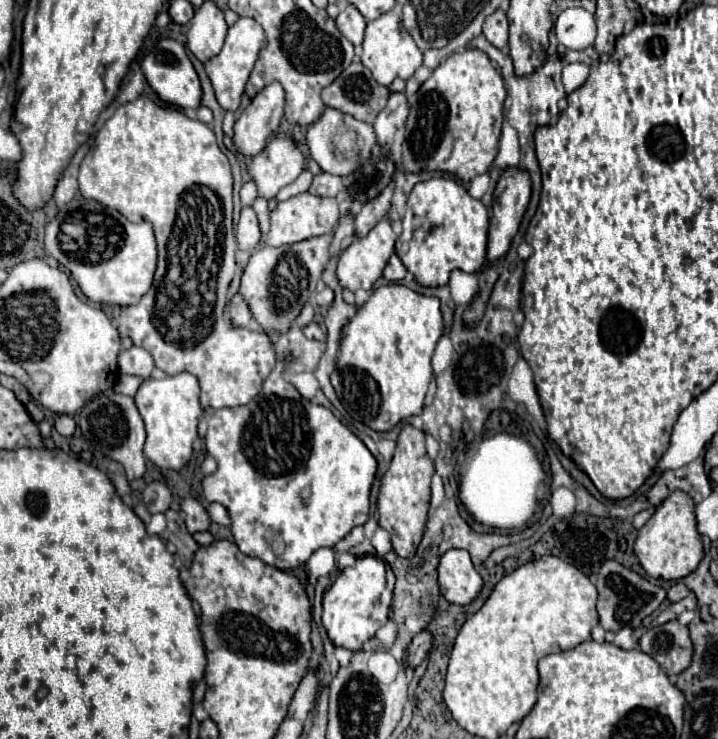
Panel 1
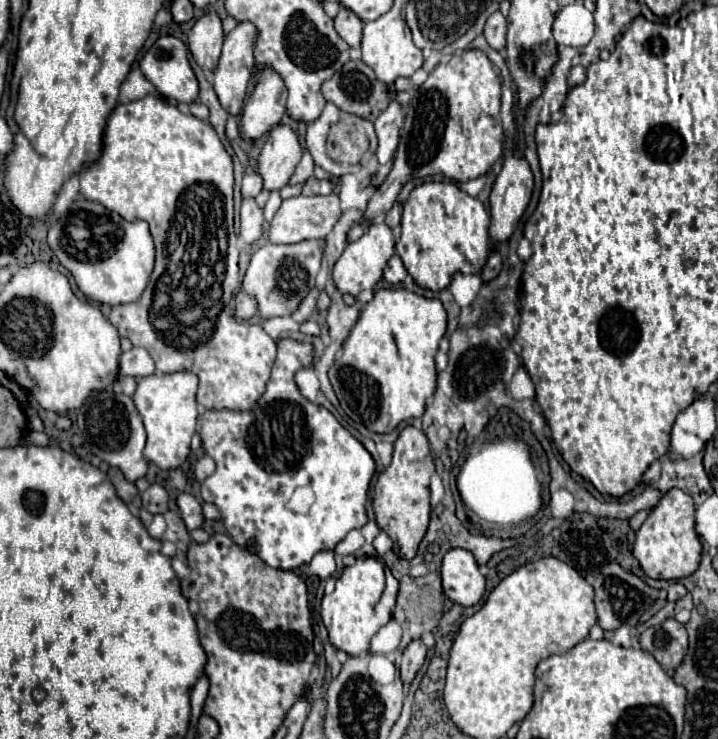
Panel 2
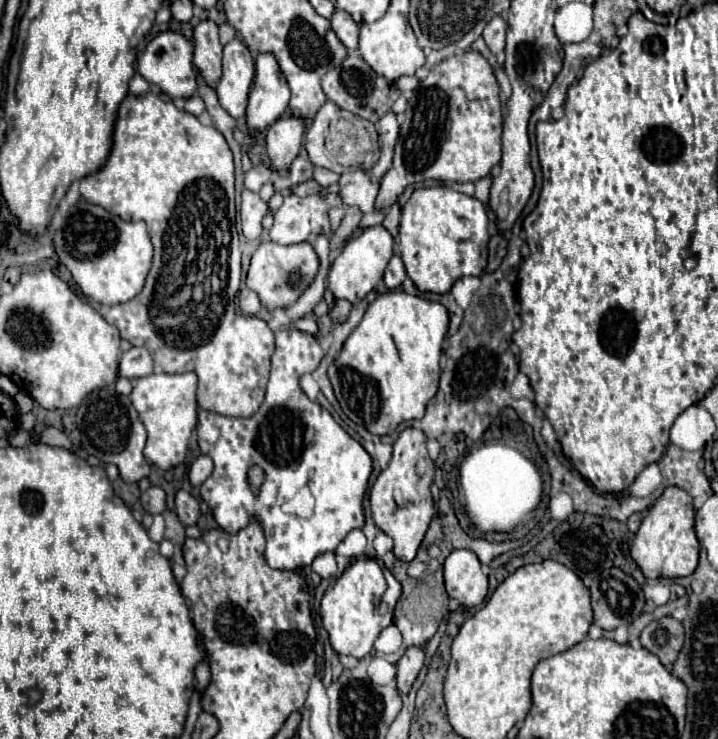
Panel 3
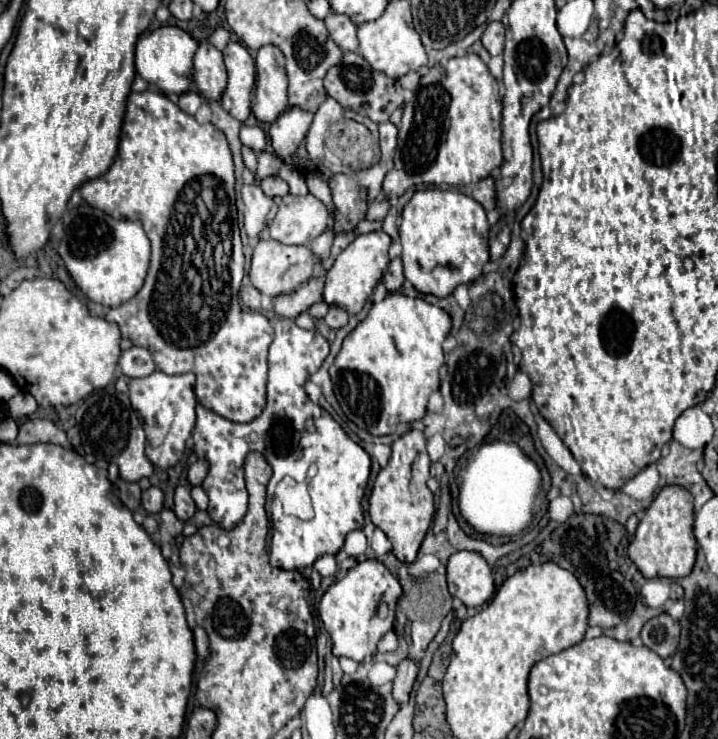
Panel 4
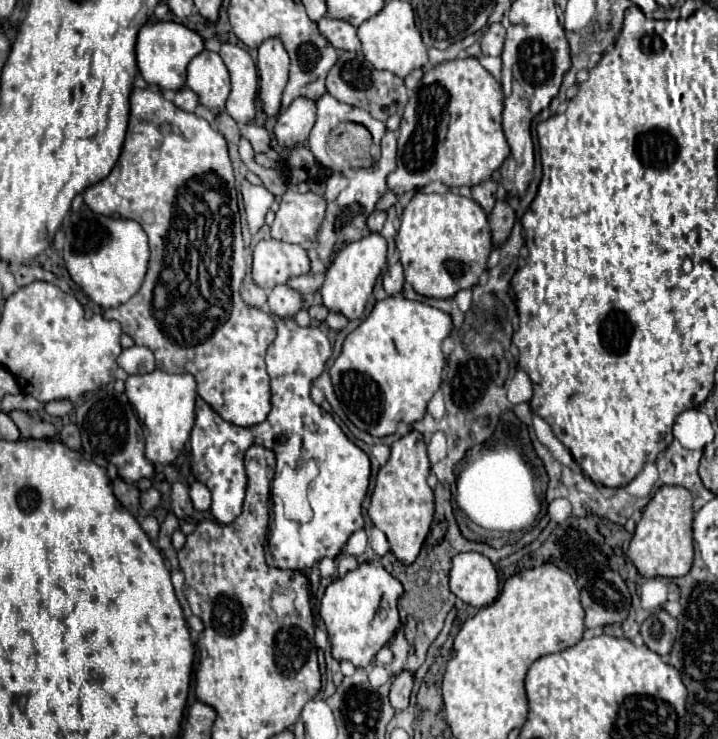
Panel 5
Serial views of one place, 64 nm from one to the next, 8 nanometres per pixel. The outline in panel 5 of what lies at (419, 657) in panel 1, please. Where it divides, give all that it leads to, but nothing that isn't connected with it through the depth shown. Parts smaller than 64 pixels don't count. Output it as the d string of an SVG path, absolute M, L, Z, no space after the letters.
M402 670L400 674L394 676L392 690L390 690L390 702L396 710L404 710L408 706L412 684L414 684L414 674L408 670Z

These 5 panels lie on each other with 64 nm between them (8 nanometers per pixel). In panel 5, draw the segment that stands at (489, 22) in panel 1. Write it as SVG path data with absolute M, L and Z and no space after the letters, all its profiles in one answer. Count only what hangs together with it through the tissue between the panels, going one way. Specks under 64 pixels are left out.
M490 24L480 40L482 52L488 56L500 56L504 46L504 36L506 36L506 30L502 24Z

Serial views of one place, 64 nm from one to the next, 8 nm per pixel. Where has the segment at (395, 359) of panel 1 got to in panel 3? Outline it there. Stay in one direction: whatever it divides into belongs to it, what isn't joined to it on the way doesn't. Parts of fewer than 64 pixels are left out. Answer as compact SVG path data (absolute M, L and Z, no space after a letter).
M402 290L378 294L376 300L368 306L362 322L344 342L340 358L336 358L328 370L328 378L334 386L334 394L344 414L372 434L392 434L400 422L422 418L426 404L438 390L438 360L442 356L442 342L446 338L446 330L448 312L440 302L410 296Z

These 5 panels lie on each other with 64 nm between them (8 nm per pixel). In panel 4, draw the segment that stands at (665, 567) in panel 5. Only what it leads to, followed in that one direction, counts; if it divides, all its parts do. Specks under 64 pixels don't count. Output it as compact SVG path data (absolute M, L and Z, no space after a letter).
M664 486L640 520L634 540L628 546L628 556L644 578L682 578L694 568L696 546L692 494L682 486Z

